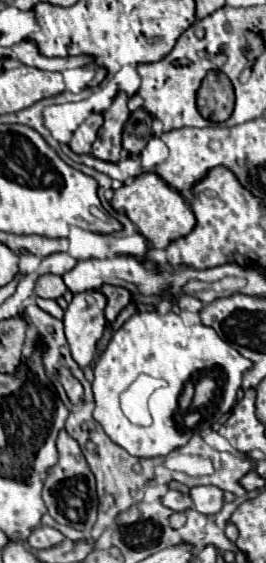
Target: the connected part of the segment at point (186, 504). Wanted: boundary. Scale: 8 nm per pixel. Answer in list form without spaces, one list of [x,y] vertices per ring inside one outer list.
[[[168,490],[166,496],[162,498],[162,504],[166,504],[166,508],[170,508],[174,512],[184,512],[192,506],[192,500],[188,494],[182,494],[178,490]]]

